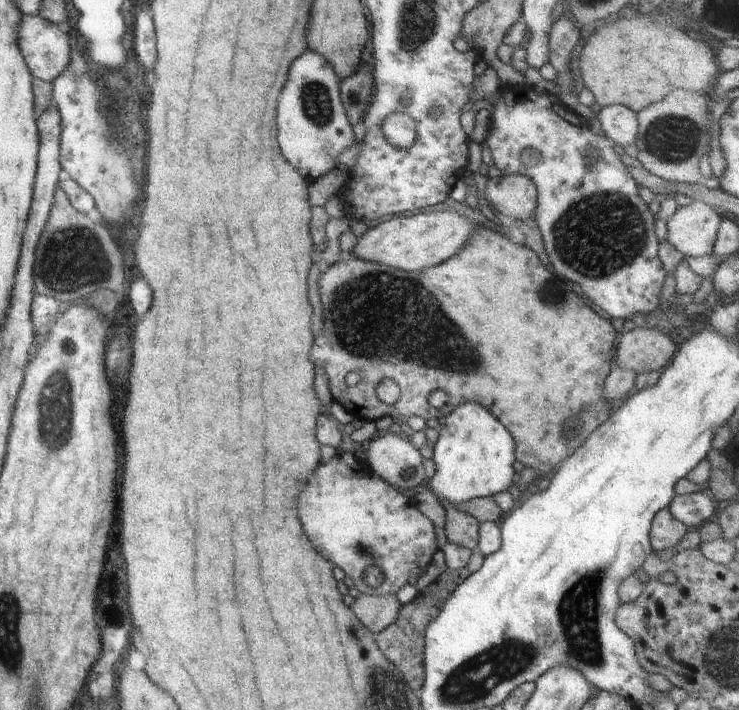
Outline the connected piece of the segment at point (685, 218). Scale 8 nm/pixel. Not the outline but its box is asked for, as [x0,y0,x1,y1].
[667,201,722,257]

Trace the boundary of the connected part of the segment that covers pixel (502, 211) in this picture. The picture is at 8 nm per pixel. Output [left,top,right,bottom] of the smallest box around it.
[484,175,537,220]

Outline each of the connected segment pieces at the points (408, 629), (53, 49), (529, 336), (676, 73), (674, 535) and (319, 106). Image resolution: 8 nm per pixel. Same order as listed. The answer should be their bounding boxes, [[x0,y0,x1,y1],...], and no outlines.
[[373,567,470,692],[17,15,70,83],[310,225,619,476],[578,16,719,113],[650,507,688,554],[278,50,355,180]]

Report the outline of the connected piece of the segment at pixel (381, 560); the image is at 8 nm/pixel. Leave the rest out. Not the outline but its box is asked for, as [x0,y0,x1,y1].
[298,449,438,596]

